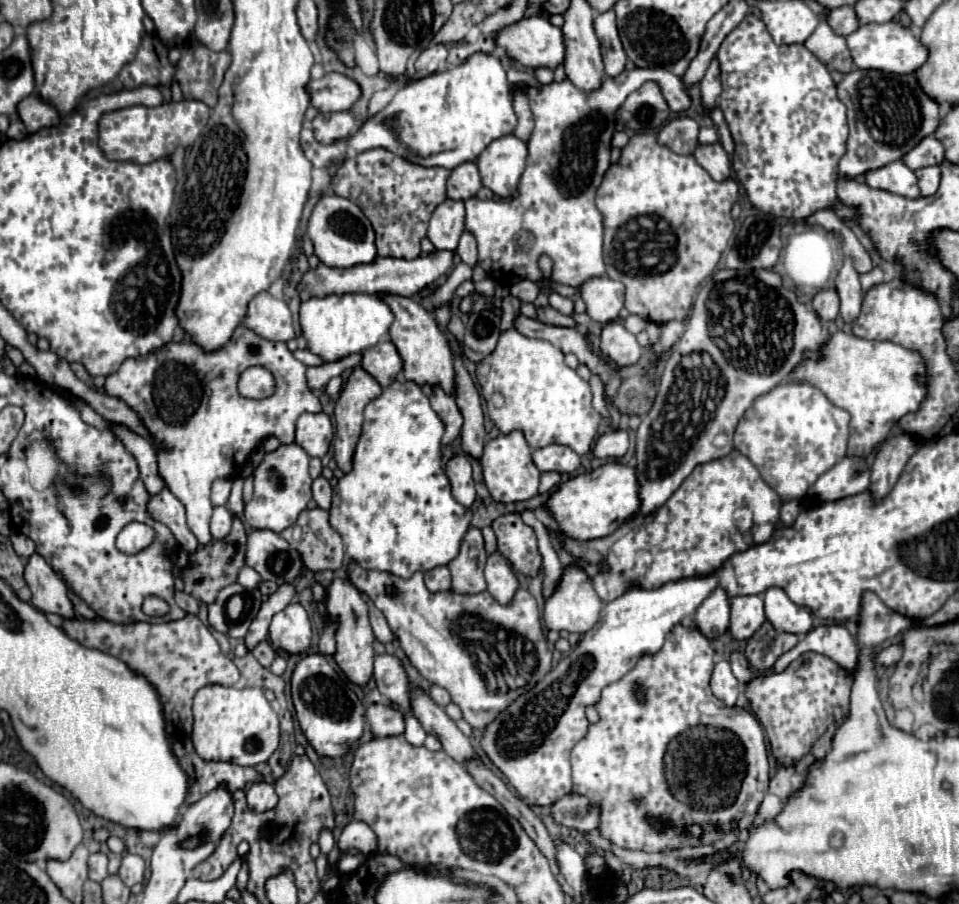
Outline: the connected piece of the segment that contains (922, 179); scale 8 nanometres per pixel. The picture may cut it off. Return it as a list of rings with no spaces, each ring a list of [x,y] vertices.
[[[938,165],[918,169],[916,177],[918,177],[918,187],[922,191],[922,197],[930,197],[938,191],[938,185],[940,185],[940,167]]]

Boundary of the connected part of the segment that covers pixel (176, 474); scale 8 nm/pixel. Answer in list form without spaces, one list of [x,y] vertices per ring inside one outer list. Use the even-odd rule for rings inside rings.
[[[244,325],[236,327],[230,341],[216,349],[216,351],[204,351],[194,341],[180,341],[170,343],[168,351],[164,349],[164,357],[156,361],[150,355],[138,357],[138,359],[126,359],[122,367],[106,379],[106,393],[110,397],[116,397],[124,401],[146,425],[152,445],[156,445],[158,455],[158,473],[164,479],[166,487],[182,501],[186,507],[186,519],[190,531],[196,535],[200,545],[206,545],[212,541],[212,535],[208,531],[208,523],[212,517],[210,509],[210,487],[216,479],[234,479],[242,475],[242,469],[246,467],[250,455],[256,451],[256,447],[262,443],[264,437],[276,435],[280,443],[288,445],[294,441],[294,425],[302,413],[320,413],[320,401],[310,391],[306,383],[306,367],[288,351],[286,343],[274,343],[266,341],[258,335],[254,335]],[[174,359],[186,363],[186,367],[194,369],[204,385],[204,397],[200,403],[200,409],[196,415],[190,415],[186,423],[182,425],[168,425],[164,423],[152,405],[152,379],[158,363]],[[260,363],[272,375],[276,377],[276,393],[268,399],[244,399],[238,395],[236,383],[244,369],[250,365]]]

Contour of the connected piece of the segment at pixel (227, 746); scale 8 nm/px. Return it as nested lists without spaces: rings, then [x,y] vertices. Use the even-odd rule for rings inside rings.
[[[206,685],[196,691],[192,743],[202,759],[230,761],[254,767],[270,759],[278,747],[278,739],[278,715],[272,711],[262,689]]]

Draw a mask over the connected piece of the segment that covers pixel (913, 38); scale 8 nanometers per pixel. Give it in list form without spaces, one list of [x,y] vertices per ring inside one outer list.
[[[900,21],[888,23],[868,23],[860,25],[854,35],[848,35],[848,47],[858,69],[878,69],[886,73],[914,73],[928,61],[928,47],[920,43],[920,37],[912,27],[902,25]]]

